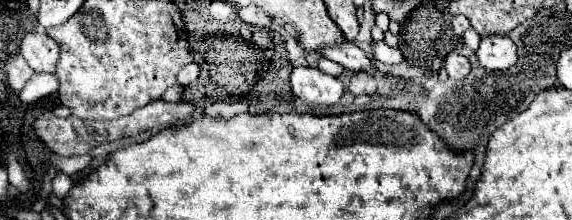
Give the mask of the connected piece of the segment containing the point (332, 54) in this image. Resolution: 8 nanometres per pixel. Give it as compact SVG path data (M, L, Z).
M339 44L333 48L325 48L321 56L345 66L345 70L353 72L369 72L373 66L373 60L355 44Z

